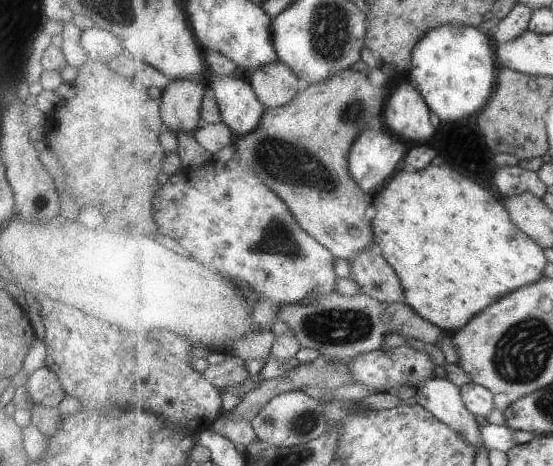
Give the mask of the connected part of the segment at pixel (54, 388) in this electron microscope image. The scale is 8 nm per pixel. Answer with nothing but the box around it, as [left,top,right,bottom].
[24,366,65,407]

